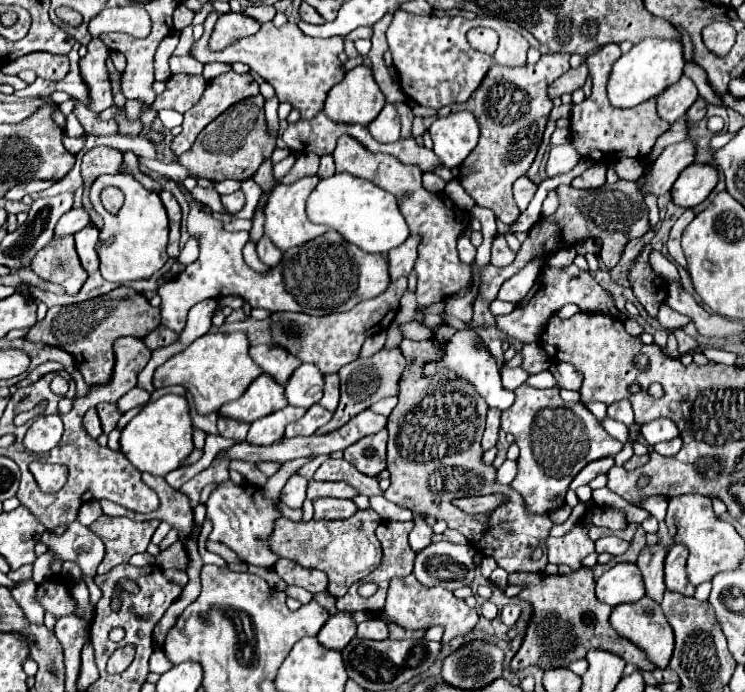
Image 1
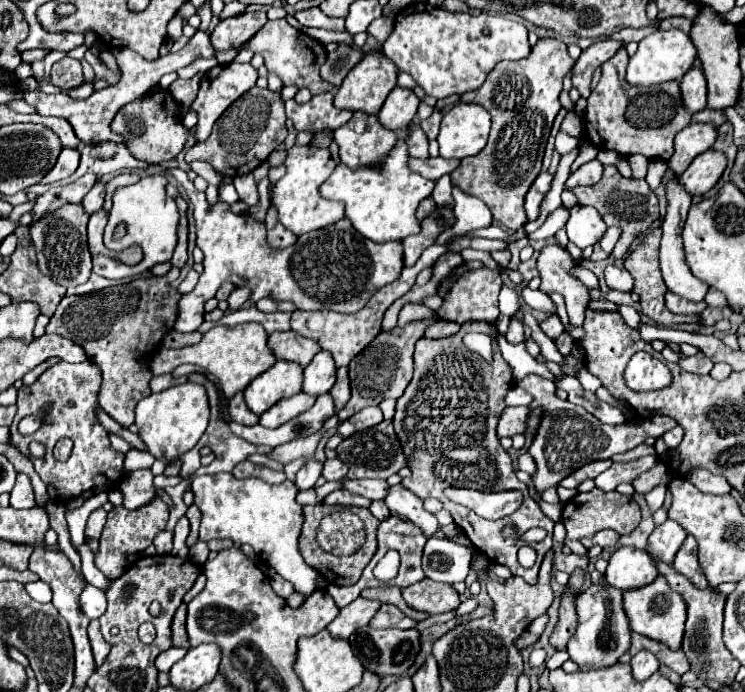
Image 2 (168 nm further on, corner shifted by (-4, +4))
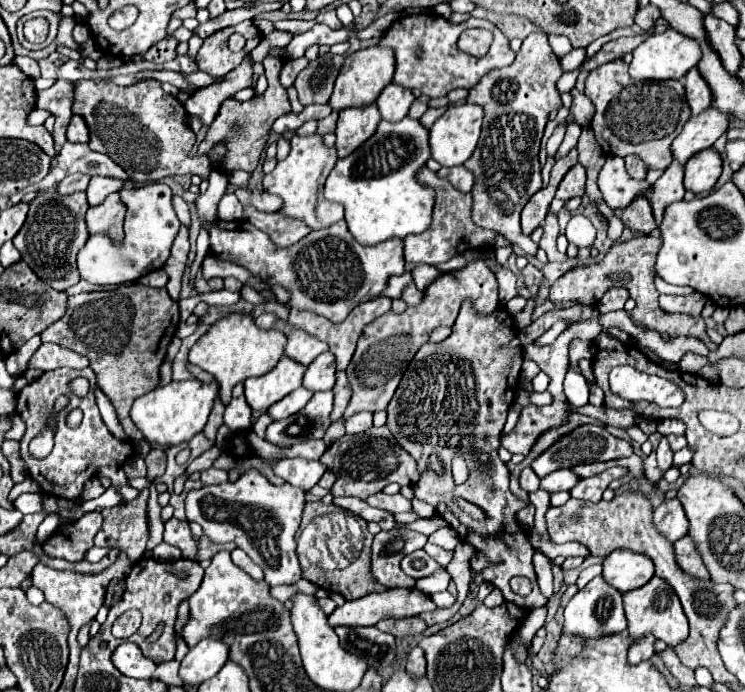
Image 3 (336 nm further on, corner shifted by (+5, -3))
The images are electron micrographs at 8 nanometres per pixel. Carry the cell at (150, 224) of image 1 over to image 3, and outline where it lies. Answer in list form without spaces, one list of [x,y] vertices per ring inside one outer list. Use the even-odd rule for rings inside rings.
[[[145,184],[141,188],[119,191],[127,210],[123,223],[123,242],[111,240],[107,234],[89,236],[87,244],[79,250],[79,274],[91,284],[125,284],[165,266],[173,240],[179,232],[179,220],[173,210],[173,192],[165,184]]]

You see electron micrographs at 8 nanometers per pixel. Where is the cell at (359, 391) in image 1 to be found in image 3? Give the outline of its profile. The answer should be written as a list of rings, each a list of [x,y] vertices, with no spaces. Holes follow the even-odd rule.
[[[471,262],[461,270],[441,274],[423,294],[421,304],[409,306],[403,314],[387,312],[379,318],[375,318],[367,328],[363,330],[357,350],[353,354],[353,360],[347,368],[347,376],[353,388],[353,398],[345,410],[345,418],[369,410],[379,412],[385,410],[389,400],[393,398],[393,392],[399,386],[399,380],[407,368],[407,364],[413,360],[419,346],[429,342],[429,334],[437,326],[453,326],[459,306],[465,298],[471,298],[475,310],[479,314],[489,314],[495,306],[499,306],[497,298],[497,280],[487,268],[485,262]]]

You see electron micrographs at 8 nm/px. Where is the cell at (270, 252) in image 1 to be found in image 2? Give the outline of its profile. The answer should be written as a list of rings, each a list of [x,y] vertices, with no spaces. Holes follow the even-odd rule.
[[[270,207],[268,209],[268,215],[266,215],[266,241],[272,249],[284,249],[284,247],[290,247],[294,241],[296,241],[296,235],[290,233],[288,229],[284,229],[280,223],[278,223],[278,217],[276,217],[276,209]]]

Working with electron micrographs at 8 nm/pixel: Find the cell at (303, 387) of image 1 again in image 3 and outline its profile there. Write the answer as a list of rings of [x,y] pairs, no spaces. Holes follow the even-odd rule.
[[[323,352],[307,366],[303,386],[309,388],[311,392],[331,390],[335,386],[335,372],[337,372],[335,356],[331,352]]]

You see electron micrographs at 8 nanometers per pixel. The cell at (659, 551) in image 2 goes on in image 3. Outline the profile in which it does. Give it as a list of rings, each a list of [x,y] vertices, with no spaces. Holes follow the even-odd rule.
[[[677,498],[663,500],[659,508],[655,508],[655,526],[671,540],[677,542],[687,534],[689,520],[683,512],[683,506],[679,504]]]

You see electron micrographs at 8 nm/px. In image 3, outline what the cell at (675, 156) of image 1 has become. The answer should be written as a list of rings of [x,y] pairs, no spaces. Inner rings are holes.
[[[707,108],[699,116],[691,116],[683,132],[671,144],[673,156],[685,164],[693,154],[713,146],[713,142],[729,128],[729,116],[717,108]]]

